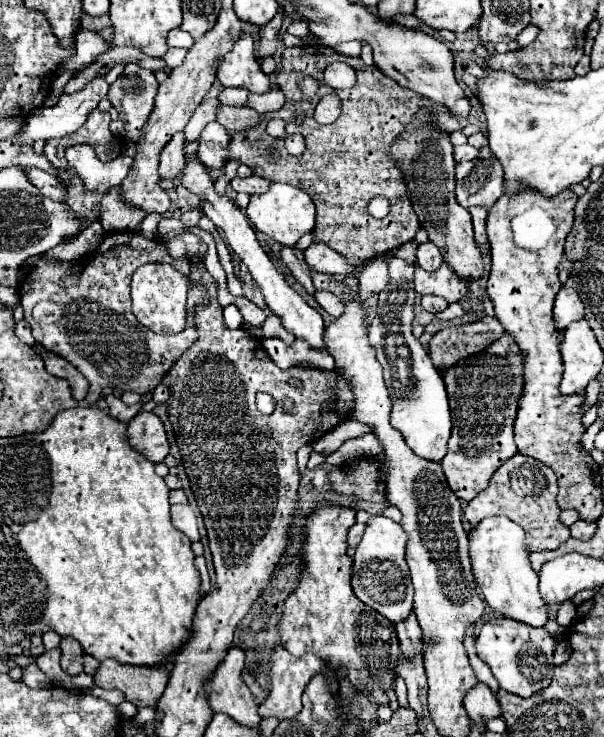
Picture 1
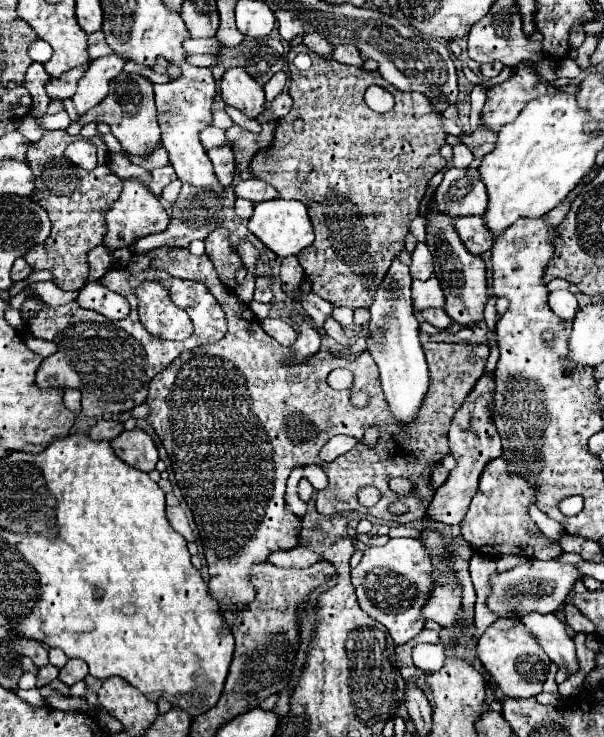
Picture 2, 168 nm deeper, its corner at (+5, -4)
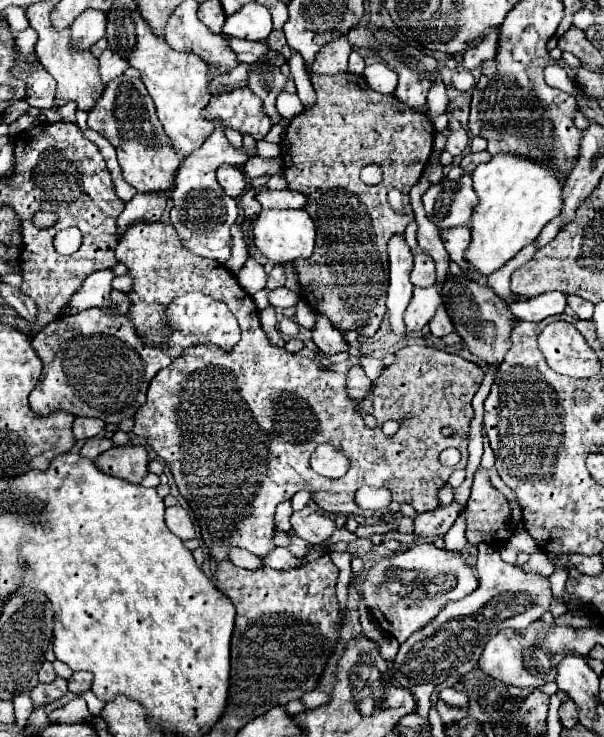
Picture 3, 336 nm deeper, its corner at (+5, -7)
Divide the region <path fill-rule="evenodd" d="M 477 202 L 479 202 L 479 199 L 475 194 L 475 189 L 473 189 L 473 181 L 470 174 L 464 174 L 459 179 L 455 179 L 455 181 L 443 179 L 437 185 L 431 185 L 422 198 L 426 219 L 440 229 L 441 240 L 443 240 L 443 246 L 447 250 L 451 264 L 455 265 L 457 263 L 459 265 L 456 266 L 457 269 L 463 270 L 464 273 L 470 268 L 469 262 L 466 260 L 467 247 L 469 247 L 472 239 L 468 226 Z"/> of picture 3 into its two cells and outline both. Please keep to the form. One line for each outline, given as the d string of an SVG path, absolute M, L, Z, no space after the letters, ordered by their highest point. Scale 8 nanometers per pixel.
M470 174L455 181L443 179L437 185L431 185L422 198L426 219L440 230L469 226L477 202Z
M468 226L451 227L441 229L440 234L451 264L457 263L459 265L456 266L457 269L463 270L465 273L470 268L469 262L466 260L467 247L472 239L470 228Z

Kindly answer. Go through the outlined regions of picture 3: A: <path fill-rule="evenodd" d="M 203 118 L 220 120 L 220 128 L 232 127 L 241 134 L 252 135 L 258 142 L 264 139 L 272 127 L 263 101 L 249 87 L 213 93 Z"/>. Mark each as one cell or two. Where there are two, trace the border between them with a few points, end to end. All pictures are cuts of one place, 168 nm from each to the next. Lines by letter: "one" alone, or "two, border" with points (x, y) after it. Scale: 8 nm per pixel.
A: one

